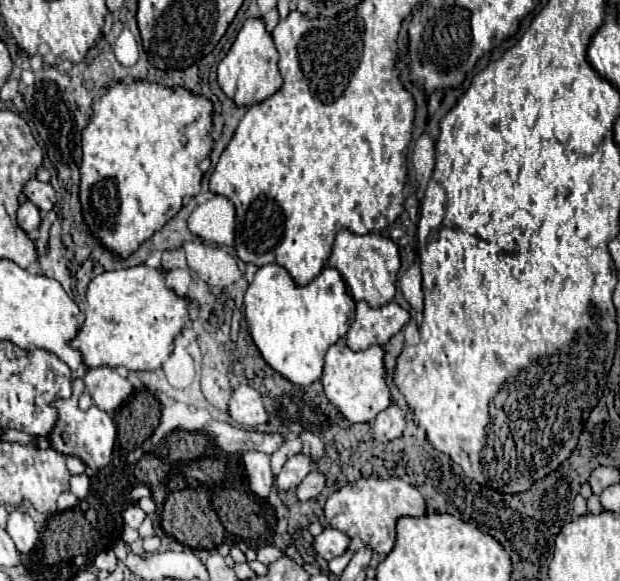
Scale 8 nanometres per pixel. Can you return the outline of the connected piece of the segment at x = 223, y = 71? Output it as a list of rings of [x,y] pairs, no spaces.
[[[260,18],[246,20],[232,48],[218,64],[218,78],[216,78],[218,86],[236,106],[250,106],[256,102],[264,102],[282,86],[282,76],[278,72],[276,62],[278,62],[278,52],[274,48],[272,36],[264,28],[264,22]]]

